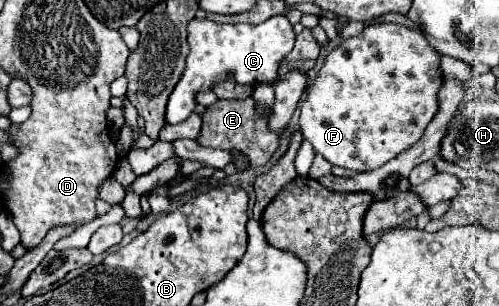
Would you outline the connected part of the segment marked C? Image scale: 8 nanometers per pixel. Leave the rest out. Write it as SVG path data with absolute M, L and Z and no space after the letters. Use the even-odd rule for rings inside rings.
M273 16L263 24L219 24L213 20L193 18L187 24L189 56L187 66L167 102L167 122L179 124L189 118L197 106L195 96L199 92L213 90L221 80L233 78L237 84L261 84L277 78L279 60L285 58L295 44L295 30L287 16Z

